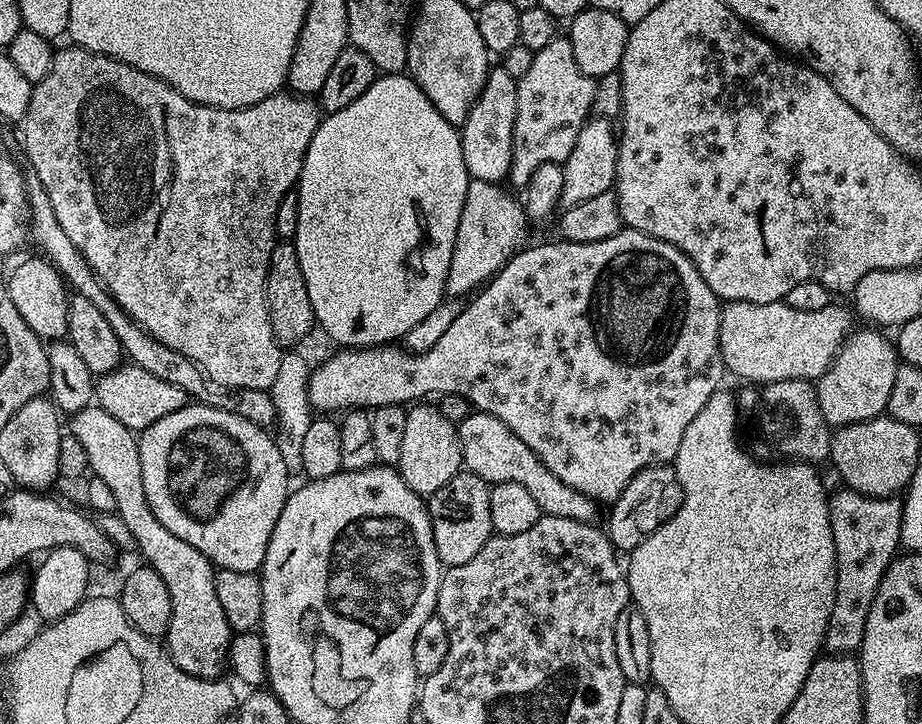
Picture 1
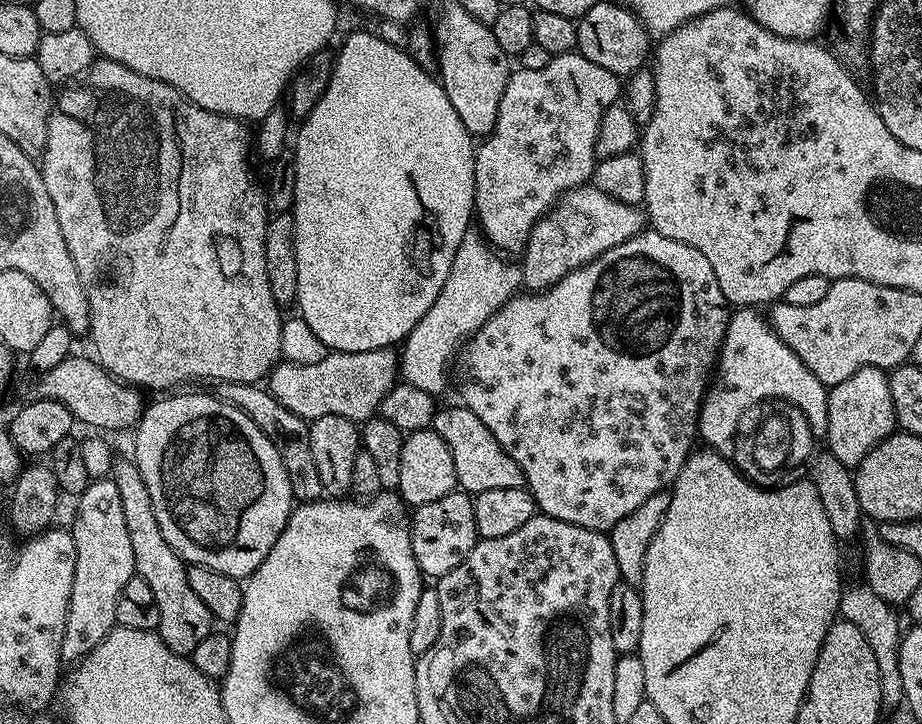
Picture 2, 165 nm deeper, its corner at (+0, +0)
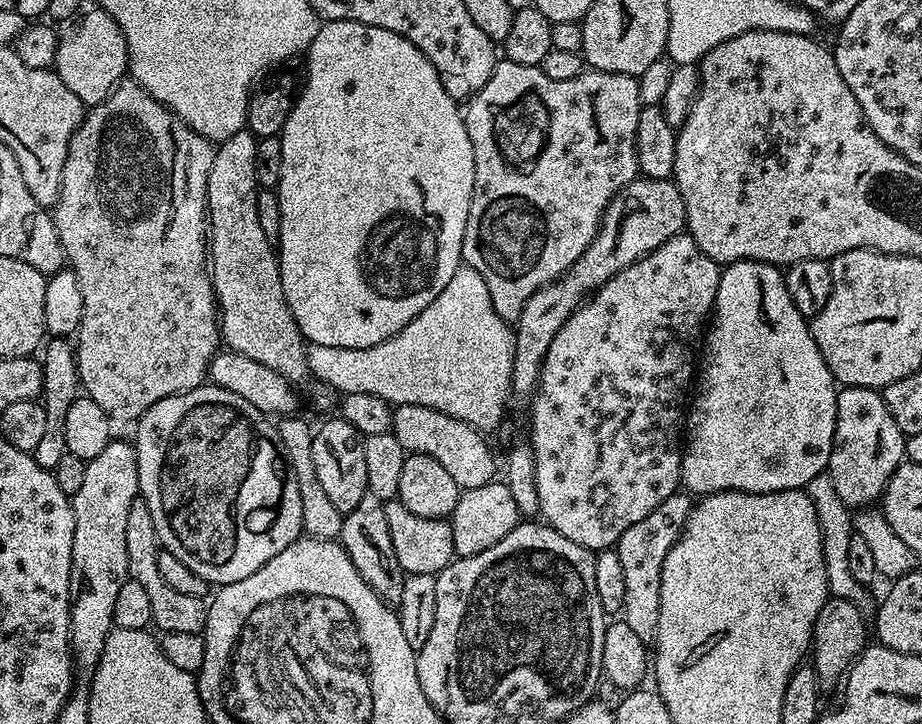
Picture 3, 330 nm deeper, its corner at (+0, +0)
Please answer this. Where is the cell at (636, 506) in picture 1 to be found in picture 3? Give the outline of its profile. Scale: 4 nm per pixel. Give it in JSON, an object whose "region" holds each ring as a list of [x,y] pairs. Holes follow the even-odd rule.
{"region":[[[678,490],[666,502],[654,506],[642,522],[634,522],[622,534],[622,538],[615,544],[618,558],[622,562],[622,571],[626,577],[626,598],[622,618],[646,642],[656,639],[658,614],[660,613],[660,591],[662,590],[662,562],[666,562],[666,554],[676,545],[676,539],[684,529],[688,515],[692,513],[694,500],[687,491]]]}

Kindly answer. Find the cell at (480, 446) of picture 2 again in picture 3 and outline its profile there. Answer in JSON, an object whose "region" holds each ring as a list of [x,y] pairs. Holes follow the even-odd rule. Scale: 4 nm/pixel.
{"region":[[[398,404],[392,413],[390,430],[398,438],[398,442],[402,442],[405,453],[417,452],[435,458],[462,490],[486,486],[497,479],[498,460],[492,457],[492,452],[484,441],[487,440],[485,433],[458,418],[450,418],[450,414],[442,414],[430,406]]]}

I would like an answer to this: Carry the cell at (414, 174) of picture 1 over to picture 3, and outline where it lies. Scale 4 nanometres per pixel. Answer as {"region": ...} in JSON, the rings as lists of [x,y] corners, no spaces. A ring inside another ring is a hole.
{"region":[[[330,20],[321,23],[318,34],[306,49],[308,77],[304,89],[295,97],[292,112],[286,118],[286,126],[280,131],[282,142],[282,174],[275,188],[280,199],[280,238],[278,259],[282,290],[300,332],[308,344],[322,346],[346,346],[347,348],[369,348],[386,342],[406,322],[410,322],[454,278],[454,270],[462,267],[462,238],[466,230],[466,218],[470,214],[470,202],[474,194],[474,146],[470,146],[470,134],[457,101],[446,94],[438,70],[406,38],[378,26],[366,26],[362,22]]]}

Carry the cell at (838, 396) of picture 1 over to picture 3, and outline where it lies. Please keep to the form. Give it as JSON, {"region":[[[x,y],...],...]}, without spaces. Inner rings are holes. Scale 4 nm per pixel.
{"region":[[[841,387],[836,393],[836,425],[834,426],[834,442],[832,453],[828,459],[826,475],[834,482],[834,490],[838,490],[838,498],[848,505],[849,509],[860,510],[881,499],[884,487],[890,482],[894,470],[906,460],[906,438],[902,430],[898,430],[898,422],[890,414],[883,395],[874,388]]]}

